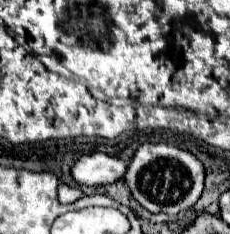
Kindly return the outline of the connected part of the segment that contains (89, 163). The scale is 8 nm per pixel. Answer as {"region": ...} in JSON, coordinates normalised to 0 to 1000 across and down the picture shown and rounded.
{"region":[[[461,654],[365,662],[313,714],[313,756],[357,791],[487,791],[539,756],[557,697]]]}

